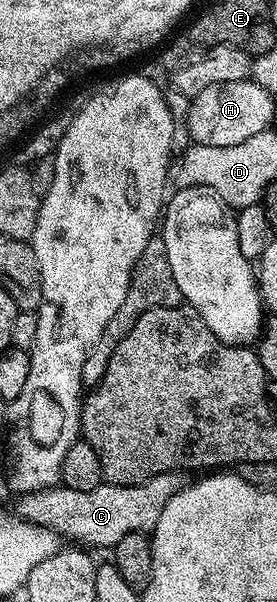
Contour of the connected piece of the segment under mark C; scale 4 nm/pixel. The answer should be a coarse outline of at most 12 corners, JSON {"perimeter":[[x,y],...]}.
{"perimeter":[[182,472],[24,493],[18,516],[83,547],[150,534]]}

